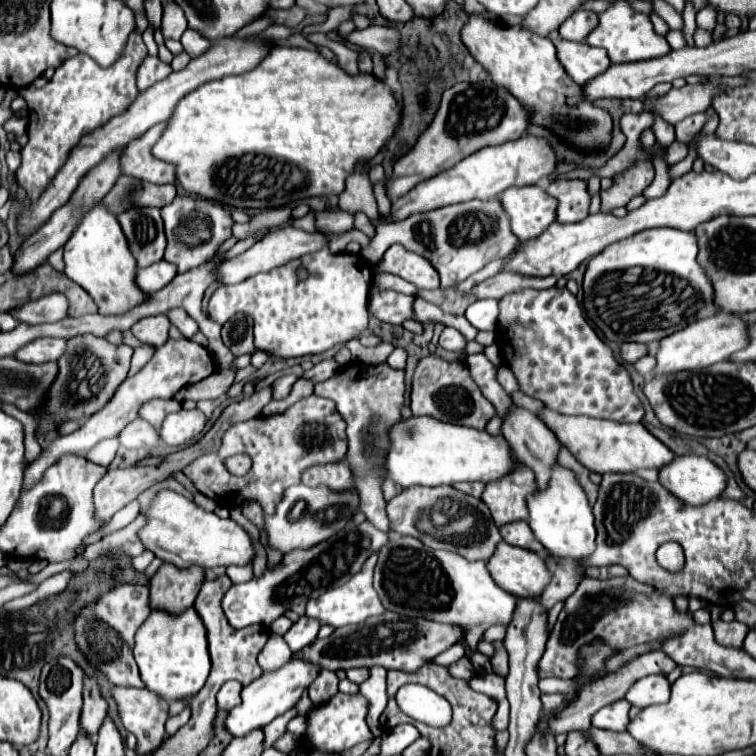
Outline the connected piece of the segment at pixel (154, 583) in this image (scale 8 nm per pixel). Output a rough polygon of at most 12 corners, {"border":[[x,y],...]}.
{"border":[[164,563],[150,579],[150,607],[174,615],[194,605],[204,567]]}

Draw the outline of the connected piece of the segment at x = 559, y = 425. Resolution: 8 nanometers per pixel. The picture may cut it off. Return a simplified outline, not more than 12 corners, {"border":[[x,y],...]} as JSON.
{"border":[[538,415],[596,473],[660,469],[674,453],[642,423]]}

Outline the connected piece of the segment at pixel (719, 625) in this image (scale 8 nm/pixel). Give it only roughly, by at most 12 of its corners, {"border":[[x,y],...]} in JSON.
{"border":[[712,622],[715,640],[742,649],[748,625]]}

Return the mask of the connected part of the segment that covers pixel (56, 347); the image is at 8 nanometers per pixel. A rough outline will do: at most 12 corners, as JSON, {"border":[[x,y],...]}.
{"border":[[34,339],[16,351],[24,363],[56,361],[64,339]]}

